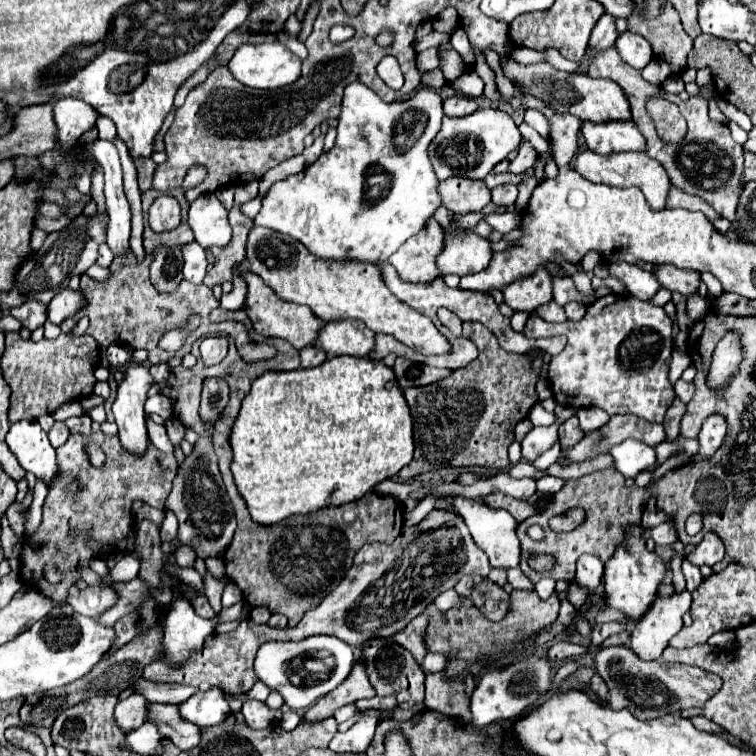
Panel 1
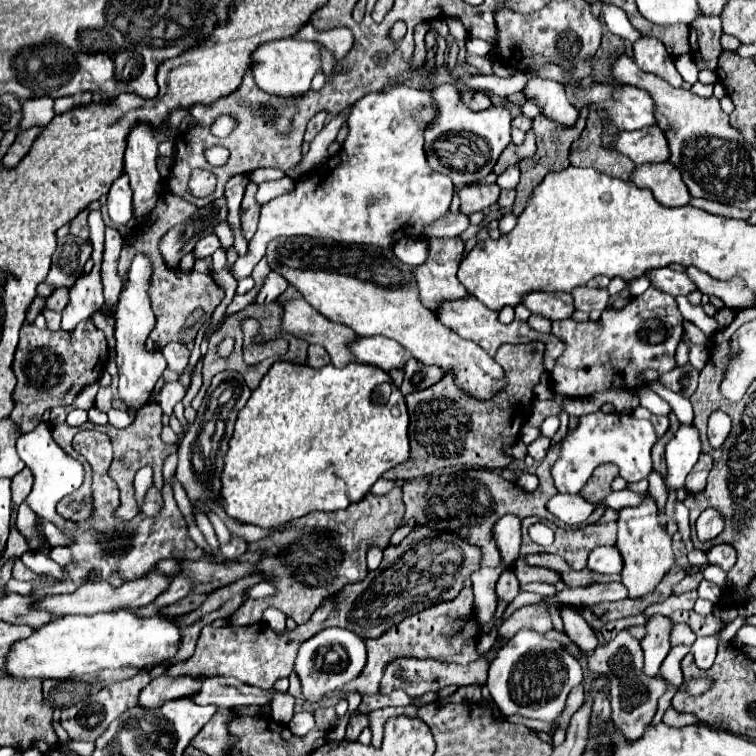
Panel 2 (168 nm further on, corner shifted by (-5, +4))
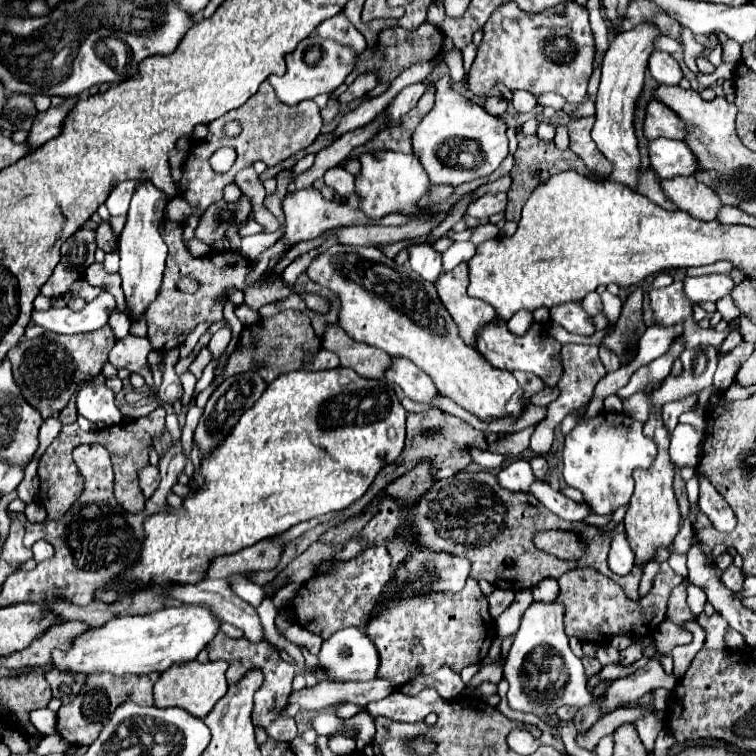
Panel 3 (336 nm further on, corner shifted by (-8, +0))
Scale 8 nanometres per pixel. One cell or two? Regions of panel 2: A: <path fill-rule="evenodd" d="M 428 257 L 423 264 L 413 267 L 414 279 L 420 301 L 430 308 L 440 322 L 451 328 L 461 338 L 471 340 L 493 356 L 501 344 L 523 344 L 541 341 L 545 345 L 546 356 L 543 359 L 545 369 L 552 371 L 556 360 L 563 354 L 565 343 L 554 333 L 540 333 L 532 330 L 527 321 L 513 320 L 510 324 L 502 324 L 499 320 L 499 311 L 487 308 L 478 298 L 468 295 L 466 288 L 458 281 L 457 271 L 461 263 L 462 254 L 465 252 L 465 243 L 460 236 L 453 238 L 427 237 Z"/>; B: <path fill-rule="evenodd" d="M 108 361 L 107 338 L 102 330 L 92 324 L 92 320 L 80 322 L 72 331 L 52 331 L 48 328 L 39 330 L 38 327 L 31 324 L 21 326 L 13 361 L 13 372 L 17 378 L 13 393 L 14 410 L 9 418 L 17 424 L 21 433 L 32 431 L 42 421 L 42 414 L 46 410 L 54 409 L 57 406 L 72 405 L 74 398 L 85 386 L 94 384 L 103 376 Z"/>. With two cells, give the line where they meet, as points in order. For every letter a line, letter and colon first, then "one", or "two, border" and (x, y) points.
A: two, border (467, 295), (455, 299), (446, 299), (433, 311)
B: one

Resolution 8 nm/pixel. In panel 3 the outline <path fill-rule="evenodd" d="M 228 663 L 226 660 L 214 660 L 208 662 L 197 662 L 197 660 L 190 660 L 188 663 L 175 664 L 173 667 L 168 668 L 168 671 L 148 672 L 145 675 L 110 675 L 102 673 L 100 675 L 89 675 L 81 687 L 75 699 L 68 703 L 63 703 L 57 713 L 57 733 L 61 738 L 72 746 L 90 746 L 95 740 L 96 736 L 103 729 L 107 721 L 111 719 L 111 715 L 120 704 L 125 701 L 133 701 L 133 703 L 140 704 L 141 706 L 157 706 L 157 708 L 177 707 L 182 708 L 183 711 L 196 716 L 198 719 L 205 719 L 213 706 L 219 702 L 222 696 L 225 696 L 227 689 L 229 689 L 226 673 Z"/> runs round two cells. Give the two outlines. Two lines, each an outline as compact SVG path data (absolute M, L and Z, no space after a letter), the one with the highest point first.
M190 660L188 663L175 664L168 668L168 671L160 673L160 678L154 684L154 705L157 708L177 707L183 711L196 716L198 719L205 719L213 706L225 696L229 689L226 673L228 663L226 660L214 660L208 662L197 662Z
M148 672L145 675L110 675L102 673L100 675L89 675L86 677L86 681L81 687L75 699L68 703L63 703L57 713L57 733L61 735L61 738L68 742L72 746L90 746L95 740L96 736L103 729L103 726L107 721L111 719L111 715L120 704L125 701L133 701L133 703L140 704L141 706L153 706L154 705L154 684L160 678L159 672Z

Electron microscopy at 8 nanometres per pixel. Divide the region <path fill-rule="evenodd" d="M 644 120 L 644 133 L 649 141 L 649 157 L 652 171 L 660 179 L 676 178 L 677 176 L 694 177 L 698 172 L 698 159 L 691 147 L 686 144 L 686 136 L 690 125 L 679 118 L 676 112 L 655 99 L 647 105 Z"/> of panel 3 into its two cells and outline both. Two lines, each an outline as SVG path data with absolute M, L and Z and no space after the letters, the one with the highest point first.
M655 99L647 105L644 133L648 140L665 138L686 141L690 125L679 118L676 112Z
M656 138L649 141L652 171L660 179L677 176L694 177L698 172L698 159L686 141Z

